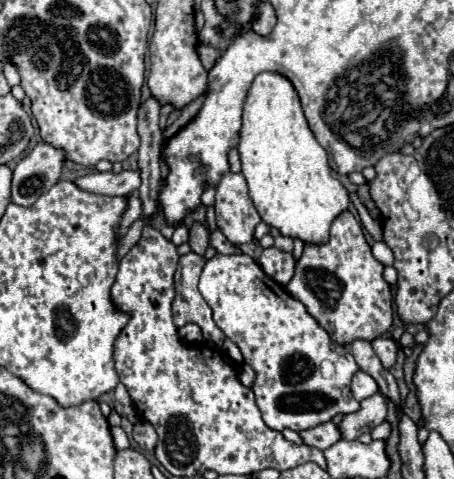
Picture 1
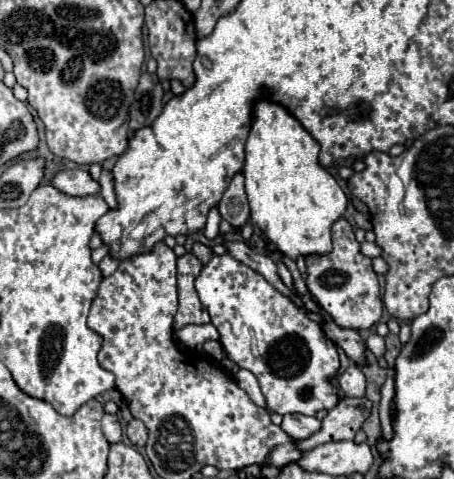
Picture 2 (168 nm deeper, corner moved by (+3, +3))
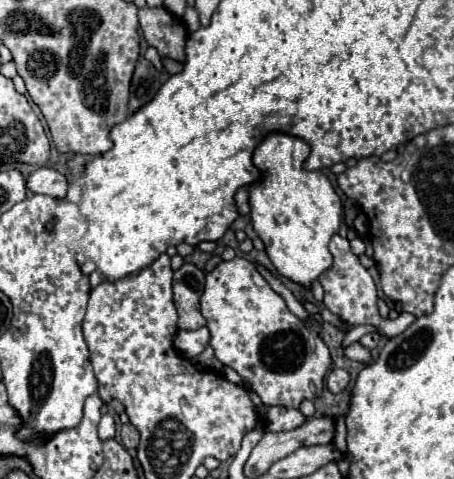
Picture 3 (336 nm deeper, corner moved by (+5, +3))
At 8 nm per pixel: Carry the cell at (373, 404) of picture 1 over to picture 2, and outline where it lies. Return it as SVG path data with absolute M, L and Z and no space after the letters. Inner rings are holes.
M343 397L337 407L333 407L327 417L321 421L323 427L319 433L311 435L305 441L299 441L301 451L309 451L321 443L353 439L355 433L371 415L373 403L367 397Z

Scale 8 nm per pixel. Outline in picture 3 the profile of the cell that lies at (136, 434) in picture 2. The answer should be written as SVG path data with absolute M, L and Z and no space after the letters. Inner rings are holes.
M131 423L123 425L121 427L121 441L127 449L135 449L139 445L139 431Z

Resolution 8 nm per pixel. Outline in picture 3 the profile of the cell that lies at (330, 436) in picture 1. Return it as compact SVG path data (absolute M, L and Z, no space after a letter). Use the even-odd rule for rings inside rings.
M267 407L265 429L267 431L289 431L303 425L305 417L299 409L285 409L285 407Z

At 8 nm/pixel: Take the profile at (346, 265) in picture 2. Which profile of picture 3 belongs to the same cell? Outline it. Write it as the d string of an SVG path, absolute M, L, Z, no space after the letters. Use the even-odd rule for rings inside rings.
M335 235L329 243L329 251L331 251L335 261L333 261L333 267L319 277L321 279L319 283L325 289L323 305L331 313L339 315L341 319L345 319L351 325L373 325L383 337L395 337L395 335L403 333L411 325L411 321L415 321L415 315L411 315L411 313L399 313L397 319L385 319L379 315L379 311L377 311L377 287L375 287L369 271L359 263L357 255L353 255L347 239Z

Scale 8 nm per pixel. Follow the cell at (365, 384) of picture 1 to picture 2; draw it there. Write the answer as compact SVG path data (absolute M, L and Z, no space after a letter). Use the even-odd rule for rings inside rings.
M349 365L339 377L339 385L347 397L363 397L365 395L365 375L357 365Z

